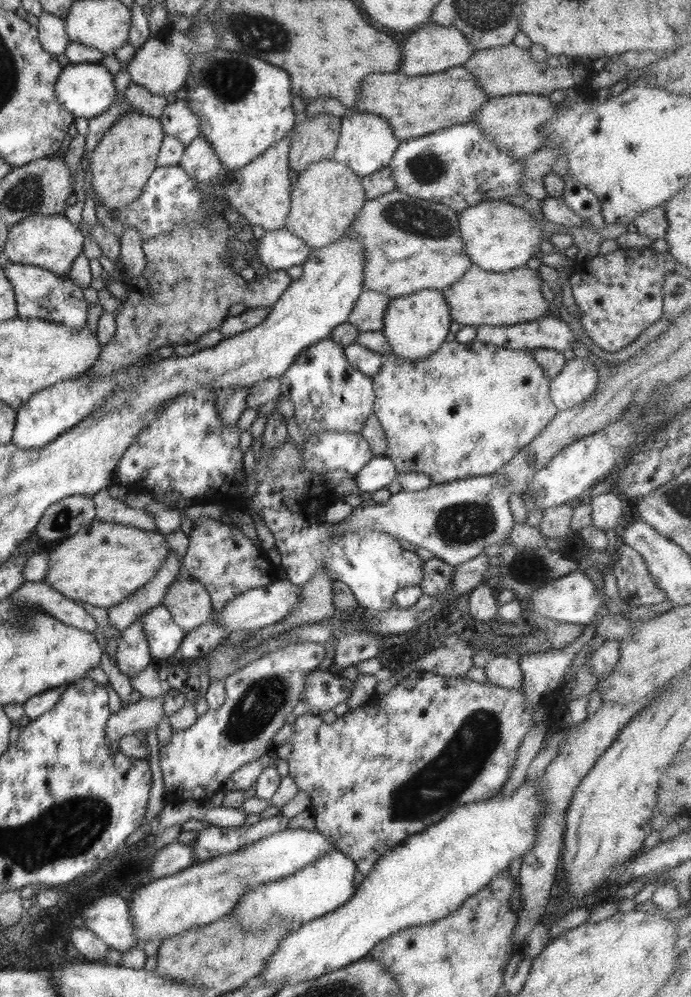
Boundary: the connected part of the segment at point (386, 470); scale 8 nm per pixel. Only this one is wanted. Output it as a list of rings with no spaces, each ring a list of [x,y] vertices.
[[[378,455],[373,456],[353,480],[362,493],[374,493],[388,489],[395,478],[399,478],[399,475],[392,460],[384,455]]]

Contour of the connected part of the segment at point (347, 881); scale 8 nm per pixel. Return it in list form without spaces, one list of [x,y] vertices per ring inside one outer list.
[[[325,852],[319,859],[312,864],[306,864],[293,875],[250,888],[238,899],[231,915],[237,918],[244,931],[260,929],[260,926],[267,924],[274,914],[278,914],[285,920],[293,920],[293,926],[300,927],[304,922],[334,912],[351,899],[355,891],[356,869],[356,863],[342,852]]]

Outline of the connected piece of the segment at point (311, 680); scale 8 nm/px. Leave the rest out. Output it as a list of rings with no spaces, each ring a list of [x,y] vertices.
[[[316,669],[306,675],[301,700],[307,704],[308,713],[321,717],[340,702],[347,702],[354,686],[347,677]]]

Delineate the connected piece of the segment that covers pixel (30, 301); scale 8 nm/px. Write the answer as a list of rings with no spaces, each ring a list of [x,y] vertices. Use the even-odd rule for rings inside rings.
[[[8,262],[3,266],[6,278],[12,285],[17,304],[17,316],[28,320],[41,318],[65,324],[66,328],[80,330],[88,320],[88,301],[84,299],[83,288],[74,284],[69,275],[60,276],[55,272],[31,264]]]

